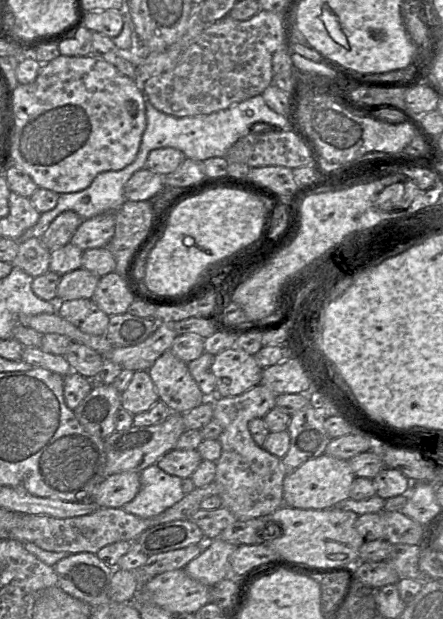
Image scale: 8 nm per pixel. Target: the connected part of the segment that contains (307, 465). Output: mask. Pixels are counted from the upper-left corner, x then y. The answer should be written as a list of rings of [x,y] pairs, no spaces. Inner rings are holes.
[[[328,454],[309,459],[283,480],[284,505],[299,509],[327,509],[350,497],[351,486],[356,478],[347,460]]]

